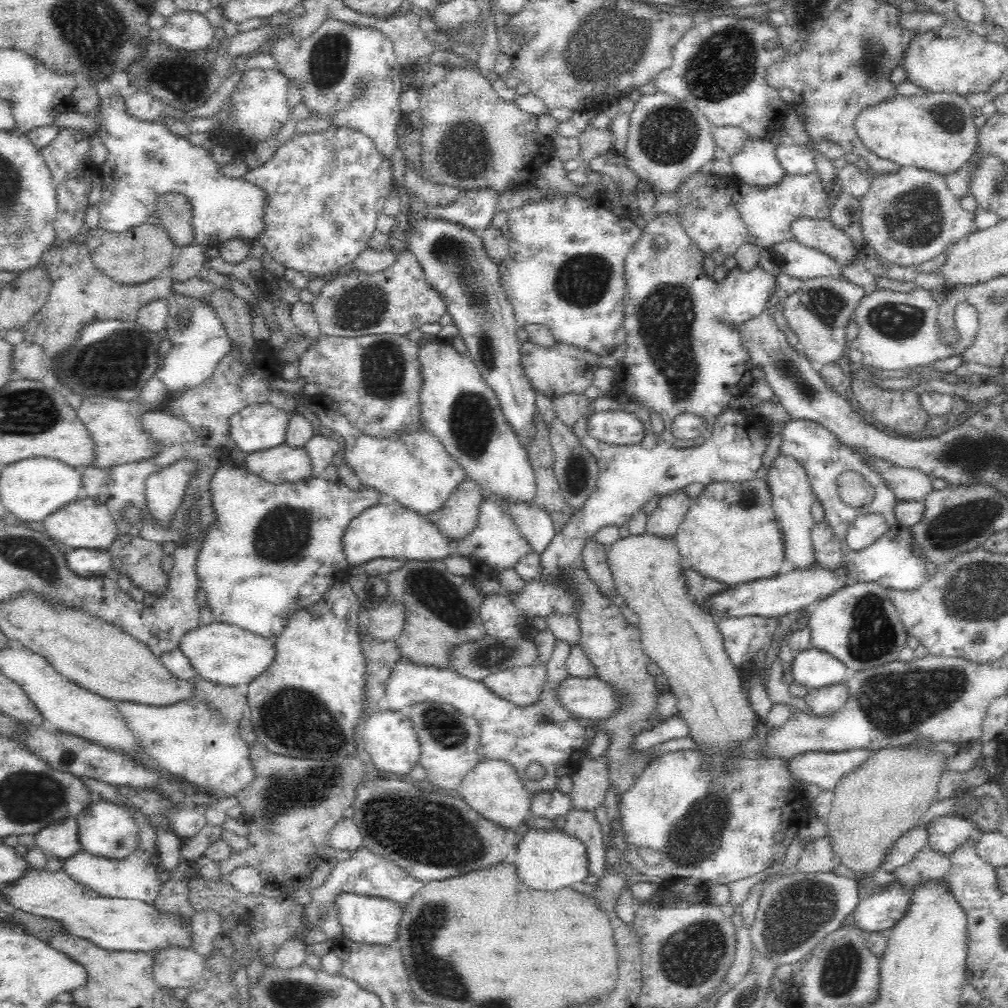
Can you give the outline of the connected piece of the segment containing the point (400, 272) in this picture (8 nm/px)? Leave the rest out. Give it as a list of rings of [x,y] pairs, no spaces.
[[[409,250],[400,253],[396,262],[382,270],[367,274],[347,267],[333,274],[320,294],[313,298],[311,309],[323,335],[360,337],[368,334],[408,336],[424,324],[438,322],[447,312],[440,293],[430,287],[418,259]]]

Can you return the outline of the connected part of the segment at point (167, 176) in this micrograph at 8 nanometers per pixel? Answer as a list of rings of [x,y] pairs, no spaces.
[[[109,81],[94,82],[100,97],[100,138],[106,146],[108,164],[112,166],[114,180],[114,192],[104,194],[104,202],[97,207],[100,216],[99,226],[109,231],[125,231],[134,225],[145,223],[148,216],[156,210],[156,198],[160,194],[168,194],[168,191],[178,191],[184,194],[191,203],[193,209],[193,239],[199,245],[220,246],[231,238],[247,238],[259,240],[262,232],[266,230],[264,223],[269,194],[264,187],[242,178],[228,178],[224,176],[219,166],[212,158],[207,147],[194,146],[191,142],[176,134],[172,134],[159,120],[144,121],[130,116],[125,111],[123,97],[117,88]]]

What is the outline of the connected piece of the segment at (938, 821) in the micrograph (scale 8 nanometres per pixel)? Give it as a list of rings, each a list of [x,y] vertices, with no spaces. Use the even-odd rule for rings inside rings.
[[[954,815],[932,819],[928,824],[928,831],[928,848],[949,856],[968,842],[977,843],[985,833],[978,821]]]

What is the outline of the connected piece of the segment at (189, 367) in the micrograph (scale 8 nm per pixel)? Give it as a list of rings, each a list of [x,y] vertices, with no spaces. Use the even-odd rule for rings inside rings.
[[[174,293],[167,302],[165,329],[167,332],[169,351],[161,354],[154,374],[164,385],[169,394],[174,391],[183,392],[202,384],[214,372],[222,358],[226,358],[232,348],[233,339],[228,335],[224,323],[220,321],[207,297],[189,297]],[[190,308],[192,318],[186,330],[179,330],[176,315],[180,309]]]

